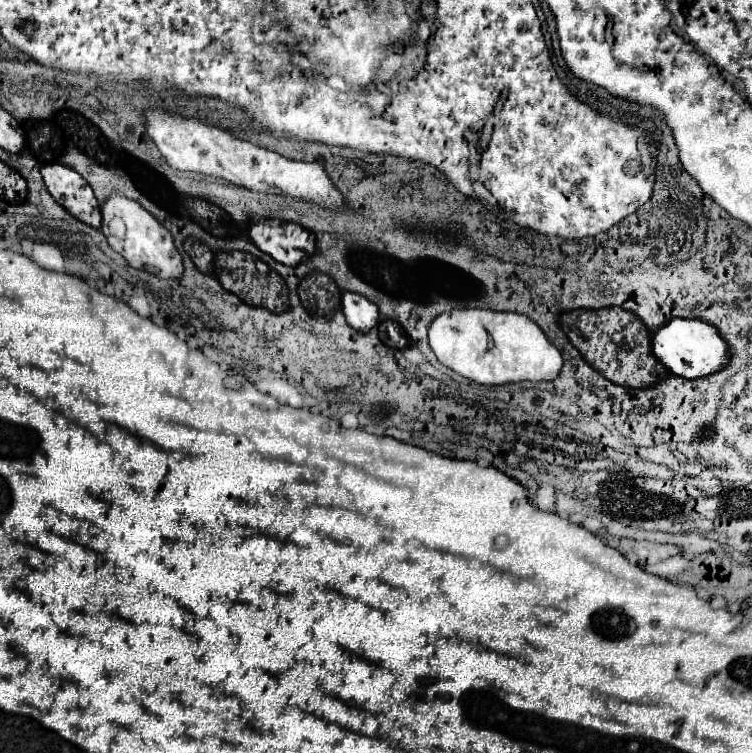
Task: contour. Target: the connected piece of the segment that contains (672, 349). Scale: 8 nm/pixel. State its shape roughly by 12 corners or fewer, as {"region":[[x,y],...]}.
{"region":[[672,319],[652,333],[668,371],[700,379],[730,363],[720,331]]}

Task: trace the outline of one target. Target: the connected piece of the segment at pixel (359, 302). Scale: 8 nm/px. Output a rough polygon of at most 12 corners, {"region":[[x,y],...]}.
{"region":[[342,293],[342,313],[358,333],[380,321],[380,311],[366,297]]}

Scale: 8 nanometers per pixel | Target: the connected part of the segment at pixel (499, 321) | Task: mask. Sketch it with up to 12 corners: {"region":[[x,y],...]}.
{"region":[[454,309],[428,339],[482,385],[554,381],[560,349],[518,313]]}

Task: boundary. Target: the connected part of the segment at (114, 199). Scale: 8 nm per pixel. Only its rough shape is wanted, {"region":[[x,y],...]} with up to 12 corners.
{"region":[[112,195],[102,233],[130,267],[158,279],[184,273],[166,227]]}

